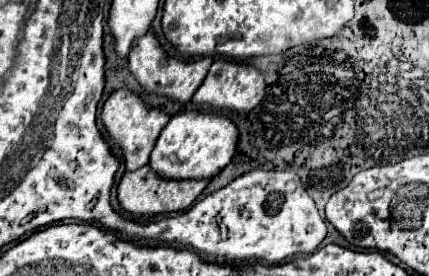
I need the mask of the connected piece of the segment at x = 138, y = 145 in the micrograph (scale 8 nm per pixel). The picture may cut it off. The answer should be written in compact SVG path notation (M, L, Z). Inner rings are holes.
M119 89L115 91L105 103L103 103L103 111L101 111L101 121L109 133L109 137L121 147L123 151L123 159L125 159L125 173L131 173L139 167L143 167L149 159L149 153L159 137L159 133L163 131L163 127L169 121L169 115L165 115L159 109L147 109L143 105L143 101L133 95L127 89Z

